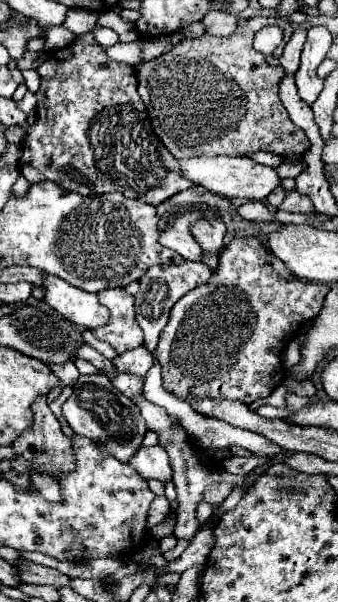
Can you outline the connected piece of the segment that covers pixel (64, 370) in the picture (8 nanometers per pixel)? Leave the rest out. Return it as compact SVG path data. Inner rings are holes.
M65 361L63 365L57 365L57 373L55 373L57 377L59 377L59 387L55 389L55 391L51 391L51 397L47 397L47 401L51 403L55 397L59 397L59 393L63 391L63 387L65 385L73 385L77 379L79 379L79 371L77 371L77 367L75 367L75 363L73 361Z

